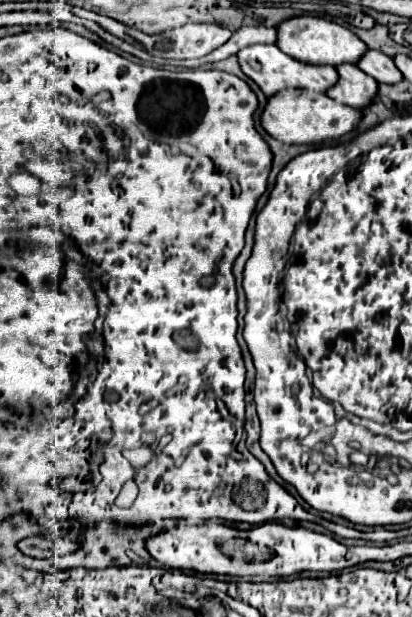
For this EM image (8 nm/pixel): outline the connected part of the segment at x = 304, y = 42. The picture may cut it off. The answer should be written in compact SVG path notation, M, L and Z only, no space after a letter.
M295 16L291 20L277 24L275 30L277 30L275 46L281 52L309 64L327 64L327 66L339 66L343 62L357 64L357 58L361 58L361 54L365 54L367 50L367 44L361 42L351 30L319 16Z

